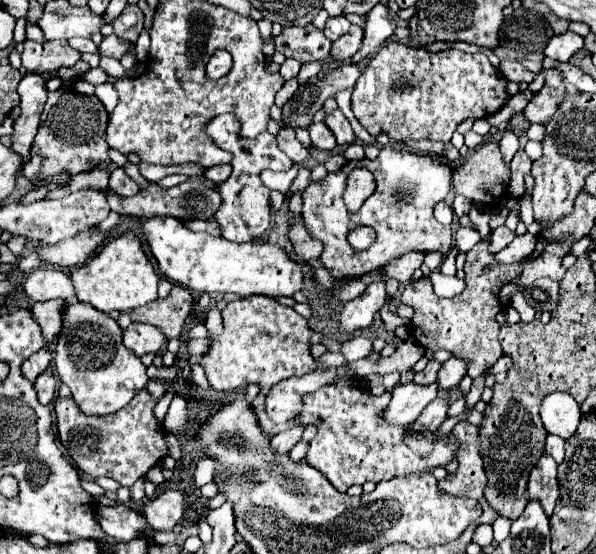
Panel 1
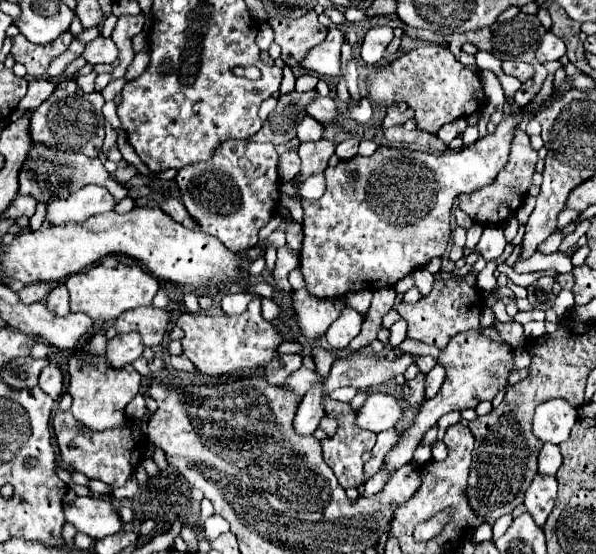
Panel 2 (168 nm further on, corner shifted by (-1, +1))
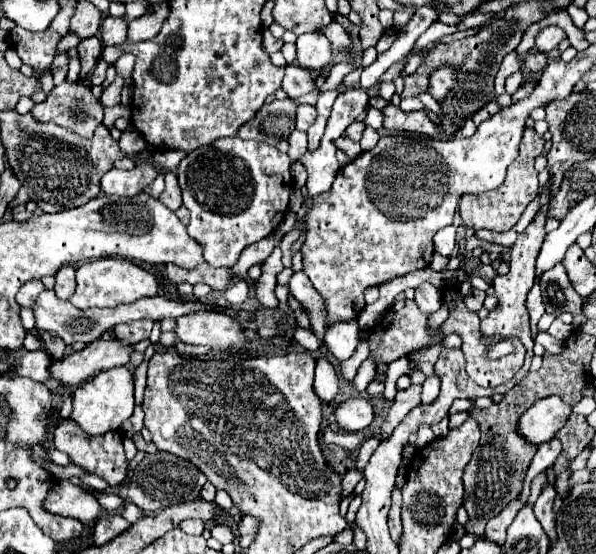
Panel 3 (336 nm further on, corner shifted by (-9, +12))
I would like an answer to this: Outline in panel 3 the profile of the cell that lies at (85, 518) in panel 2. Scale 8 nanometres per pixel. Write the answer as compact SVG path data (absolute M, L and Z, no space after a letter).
M68 480L56 482L56 486L50 490L44 506L46 506L46 510L50 510L54 514L76 518L82 524L96 522L102 512L98 498L90 490L86 490L82 486L74 486Z

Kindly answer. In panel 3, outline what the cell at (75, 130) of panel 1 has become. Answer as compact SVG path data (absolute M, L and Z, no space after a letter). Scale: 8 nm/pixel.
M78 80L78 82L62 82L60 86L54 86L52 92L46 96L46 100L32 108L32 114L40 122L54 122L54 124L58 124L58 126L62 126L74 134L80 134L82 138L90 138L90 136L94 136L96 126L102 124L104 106L92 94L90 86L82 80Z

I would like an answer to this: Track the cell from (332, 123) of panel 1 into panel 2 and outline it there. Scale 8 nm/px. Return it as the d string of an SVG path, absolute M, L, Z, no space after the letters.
M314 97L306 105L306 113L316 121L320 121L322 125L328 125L336 117L336 103L330 97Z

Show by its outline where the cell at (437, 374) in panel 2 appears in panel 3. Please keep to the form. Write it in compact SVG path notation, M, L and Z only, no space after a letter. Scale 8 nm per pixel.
M432 372L430 376L426 376L426 382L422 386L422 404L430 404L436 400L440 392L440 384L438 384L438 374Z

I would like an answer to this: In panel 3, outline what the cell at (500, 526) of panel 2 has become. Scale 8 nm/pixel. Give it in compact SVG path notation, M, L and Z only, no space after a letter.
M552 438L552 440L548 440L548 442L544 442L544 444L538 446L538 452L536 452L536 456L534 456L534 460L532 460L532 464L528 468L526 480L523 482L523 488L519 495L523 503L527 502L530 495L532 480L540 472L544 472L546 468L552 468L554 462L556 462L556 458L560 456L560 452L562 452L562 442L558 438Z

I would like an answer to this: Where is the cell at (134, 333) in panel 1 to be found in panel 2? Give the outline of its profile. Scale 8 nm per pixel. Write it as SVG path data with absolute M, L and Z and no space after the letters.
M126 333L126 335L116 335L114 339L110 339L110 343L106 345L104 357L108 367L122 369L124 365L138 359L142 351L144 347L142 347L142 339L138 339L138 333Z

